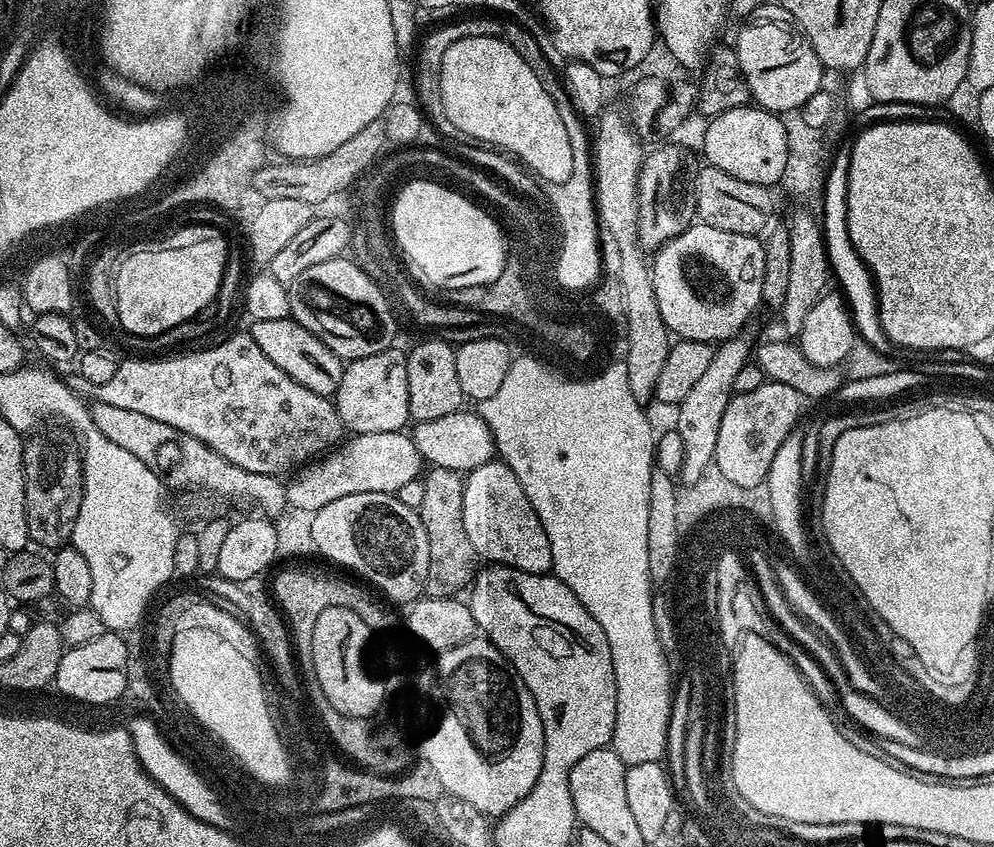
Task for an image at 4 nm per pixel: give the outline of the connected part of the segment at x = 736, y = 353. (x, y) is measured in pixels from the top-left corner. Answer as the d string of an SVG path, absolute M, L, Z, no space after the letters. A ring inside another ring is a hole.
M738 335L715 345L716 353L710 367L702 373L702 379L691 388L690 394L686 394L686 398L682 398L682 402L675 409L674 431L682 434L684 447L684 461L679 479L685 485L701 479L705 472L709 471L712 456L716 454L718 426L722 426L722 414L726 414L726 406L734 395L734 377L742 371L742 366L750 363L750 357L754 352L753 341L744 339L743 335Z

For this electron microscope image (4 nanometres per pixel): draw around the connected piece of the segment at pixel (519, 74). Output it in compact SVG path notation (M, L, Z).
M471 36L470 38L462 38L458 42L454 42L454 46L450 46L450 50L446 50L445 56L442 57L442 66L440 67L440 94L439 97L442 106L446 106L446 118L450 118L453 129L464 136L469 136L472 140L481 140L484 144L493 144L496 148L505 148L508 152L513 152L522 163L528 168L536 168L540 178L560 178L562 174L566 174L566 166L568 165L568 155L566 154L566 138L569 136L569 129L564 129L566 124L564 116L560 113L561 105L554 98L550 98L550 94L546 90L546 86L542 86L542 82L538 78L538 74L534 74L534 70L530 70L530 66L524 60L524 55L518 50L514 50L501 40L498 36Z

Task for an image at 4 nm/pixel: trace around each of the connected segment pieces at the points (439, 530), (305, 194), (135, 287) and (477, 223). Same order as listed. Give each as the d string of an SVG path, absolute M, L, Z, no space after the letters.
M445 468L427 469L428 473L422 476L426 486L426 495L422 506L418 509L422 522L426 526L426 538L430 542L430 566L428 567L428 582L426 592L429 596L455 597L460 591L471 585L478 571L478 557L470 537L466 534L466 526L462 526L462 498L464 497L464 480L461 473Z
M379 123L372 124L368 128L358 130L354 138L338 146L337 150L332 151L326 156L320 156L316 160L310 161L283 161L284 164L265 164L258 169L253 176L253 186L255 191L266 200L279 199L301 199L302 202L313 206L319 206L332 196L345 190L344 170L348 183L355 183L361 177L358 170L360 159L363 167L372 166L384 152L388 141L385 136L385 129Z
M191 228L168 244L133 254L115 288L114 308L121 326L128 328L132 338L153 337L179 324L195 321L199 312L217 299L225 257L220 236L215 236L209 228Z
M410 179L395 193L390 205L390 232L394 237L399 255L412 268L421 272L424 280L434 282L438 289L458 290L460 287L478 286L494 283L502 274L504 262L501 249L504 246L505 233L501 225L491 220L489 213L477 201L469 200L463 191L451 192L443 183L435 180Z

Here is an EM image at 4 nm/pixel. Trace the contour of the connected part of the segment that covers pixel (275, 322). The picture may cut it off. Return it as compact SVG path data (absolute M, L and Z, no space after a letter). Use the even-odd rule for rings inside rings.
M291 316L252 320L250 326L252 326L250 334L254 342L258 342L262 354L266 354L266 358L270 358L270 362L274 362L278 370L286 370L286 374L290 374L294 382L312 390L314 394L335 397L338 386L342 382L345 361L341 360L338 354L334 354L334 350L330 350L330 346L326 346L322 338L310 334L306 326L302 326Z

